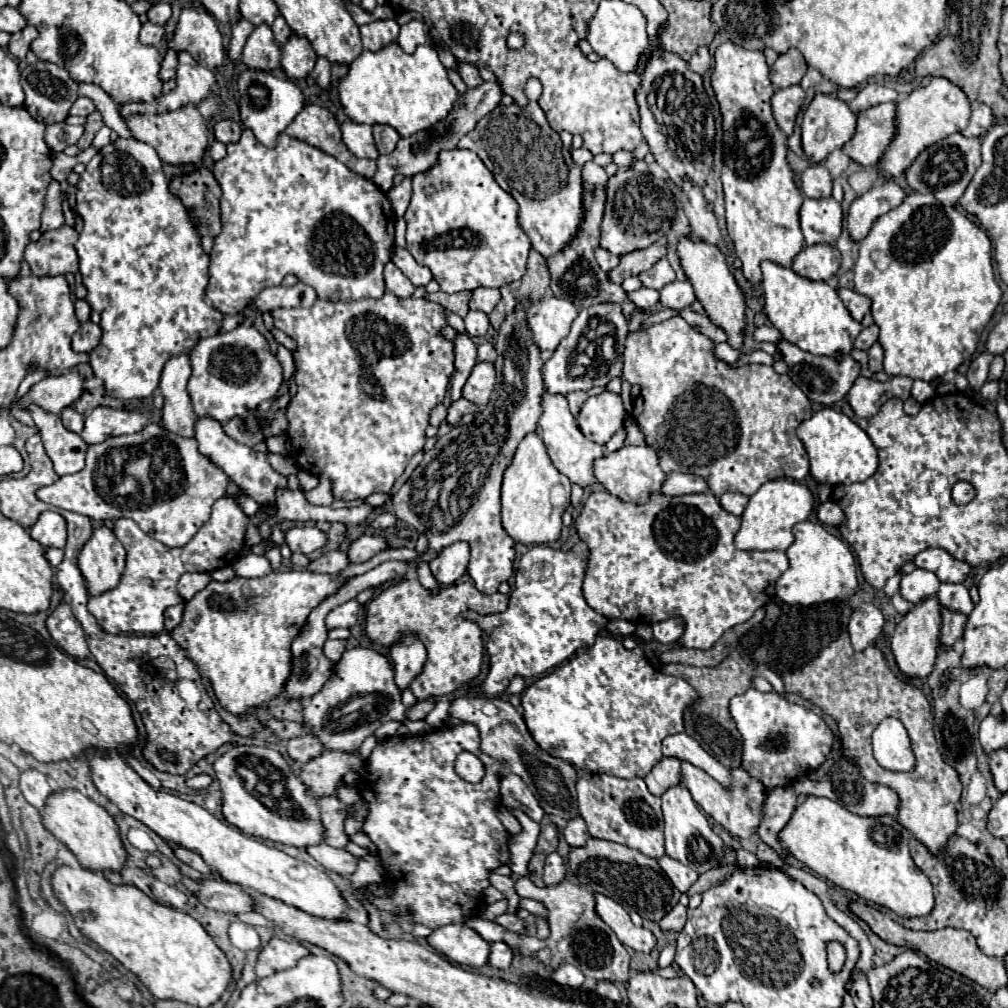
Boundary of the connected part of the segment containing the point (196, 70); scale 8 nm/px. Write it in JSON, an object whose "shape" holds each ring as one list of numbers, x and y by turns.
{"shape":[[178,54,178,72,176,72,176,88,162,96,162,100,152,104,130,104,120,110,122,118,132,114,154,114,154,112,170,112,184,108,188,104,198,106,212,94,212,86,216,84,214,72,206,66,198,64,190,54]]}

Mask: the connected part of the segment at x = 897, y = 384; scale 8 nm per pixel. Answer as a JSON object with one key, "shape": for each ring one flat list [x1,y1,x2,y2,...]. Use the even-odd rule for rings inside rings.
{"shape":[[860,376,854,382,854,386,850,388,848,402,850,402,852,410,856,412,856,416,872,418,888,398,896,396,896,398,908,400,912,382,914,380,906,378,906,376,894,376,886,382,878,382,874,378]]}

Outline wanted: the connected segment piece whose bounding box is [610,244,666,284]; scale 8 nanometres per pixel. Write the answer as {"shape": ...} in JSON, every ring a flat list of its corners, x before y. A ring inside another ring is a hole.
{"shape":[[654,244,646,250,636,250,636,252,624,254,620,258,620,264,610,272,610,280,622,284,626,278,638,276,644,270,650,270,664,256,666,256,666,244]]}

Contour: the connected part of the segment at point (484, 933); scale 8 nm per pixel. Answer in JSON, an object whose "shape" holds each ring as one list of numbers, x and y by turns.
{"shape":[[520,878,516,882,516,892,520,896,526,896,530,900,542,902,548,910,548,924,550,924,550,936,540,940,540,938,524,938,518,936,516,932,508,932,506,928,482,920,480,916,468,916,464,920,466,926,474,928,482,938,490,940,490,942,498,942,504,940,506,944,510,944,512,948,518,948,522,954,526,956,534,956,540,962,548,964,550,968,560,966,564,962,580,968,584,972,584,976,592,978,592,980,608,980,614,984,624,984,630,978,630,970,628,970,628,962,630,956,626,952,626,948,622,946,622,942,618,942,616,934,598,918,596,910,594,910,594,894,588,892,586,888,574,884,574,882,560,882,554,888,538,888,534,886,528,878]]}

